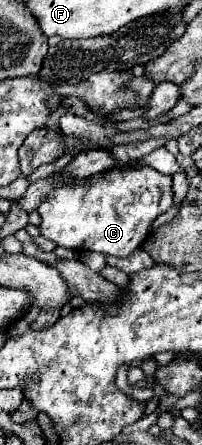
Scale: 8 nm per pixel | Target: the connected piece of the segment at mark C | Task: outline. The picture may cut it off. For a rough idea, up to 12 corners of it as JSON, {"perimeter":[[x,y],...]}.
{"perimeter":[[113,167],[39,205],[61,247],[127,257],[173,205],[171,177]]}

